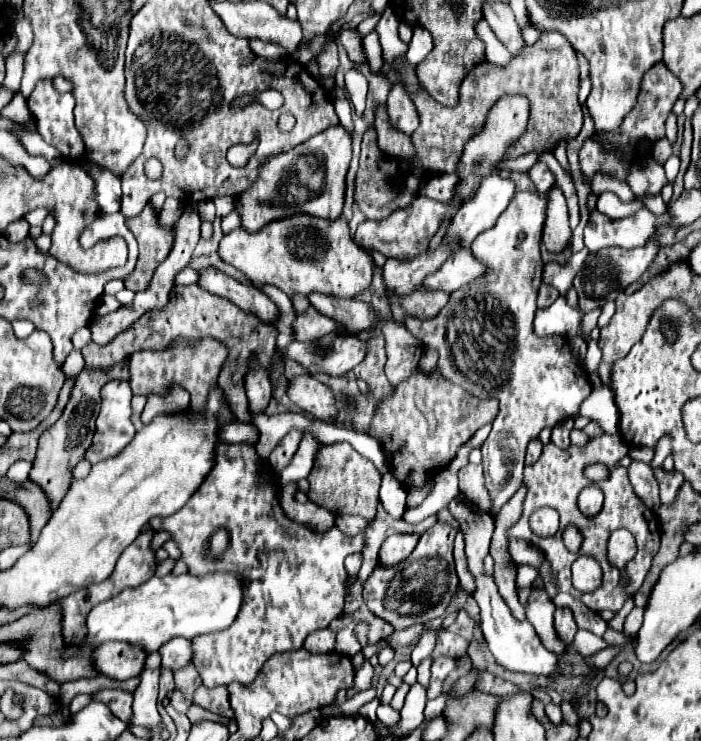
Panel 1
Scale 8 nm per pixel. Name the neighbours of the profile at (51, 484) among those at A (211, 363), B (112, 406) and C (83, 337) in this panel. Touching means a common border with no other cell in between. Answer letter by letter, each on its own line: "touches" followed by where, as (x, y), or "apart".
A: touches (128, 370)
B: touches (99, 410)
C: apart

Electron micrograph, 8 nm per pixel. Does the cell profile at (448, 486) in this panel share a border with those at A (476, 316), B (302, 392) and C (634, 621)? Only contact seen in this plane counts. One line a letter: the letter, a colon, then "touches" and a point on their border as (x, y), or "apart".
A: touches (487, 437)
B: apart
C: apart

